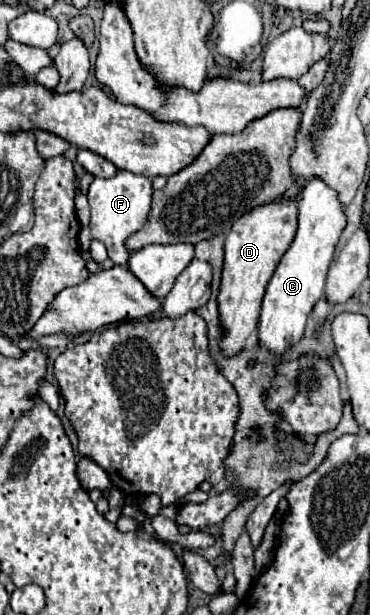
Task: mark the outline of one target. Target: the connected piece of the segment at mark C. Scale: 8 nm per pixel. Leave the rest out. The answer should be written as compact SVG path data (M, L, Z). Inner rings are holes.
M310 179L298 199L298 231L280 259L264 295L262 313L260 313L260 329L258 339L264 347L274 353L284 353L288 345L296 345L304 335L306 317L312 311L314 303L324 295L326 273L334 255L334 247L346 227L344 205L338 199L338 191L334 191L322 179Z

